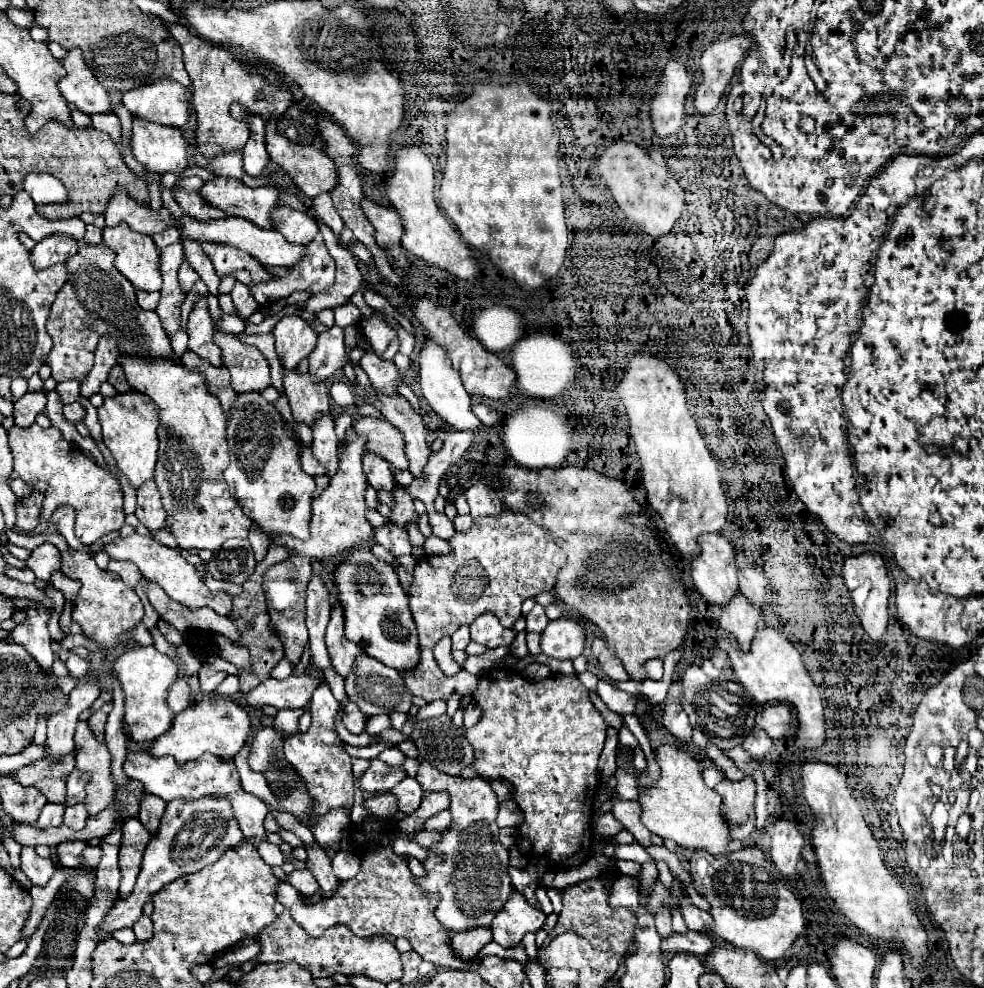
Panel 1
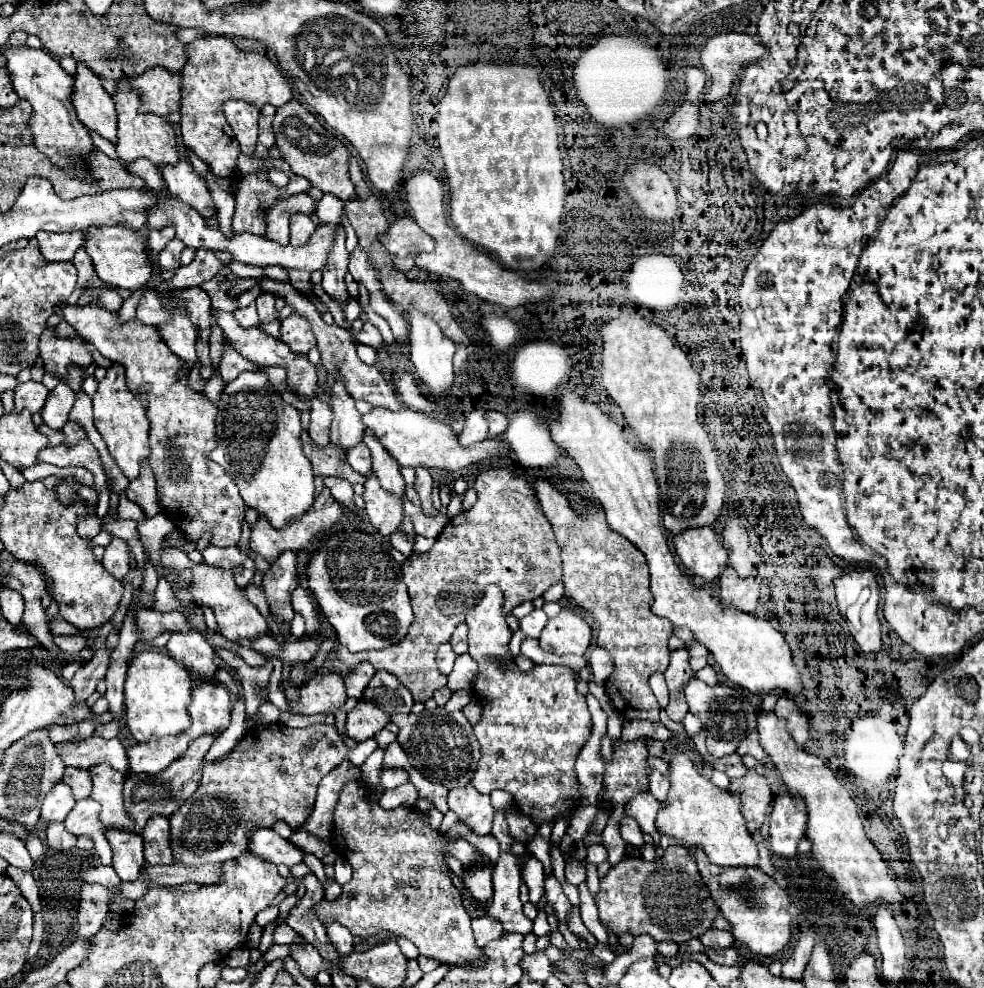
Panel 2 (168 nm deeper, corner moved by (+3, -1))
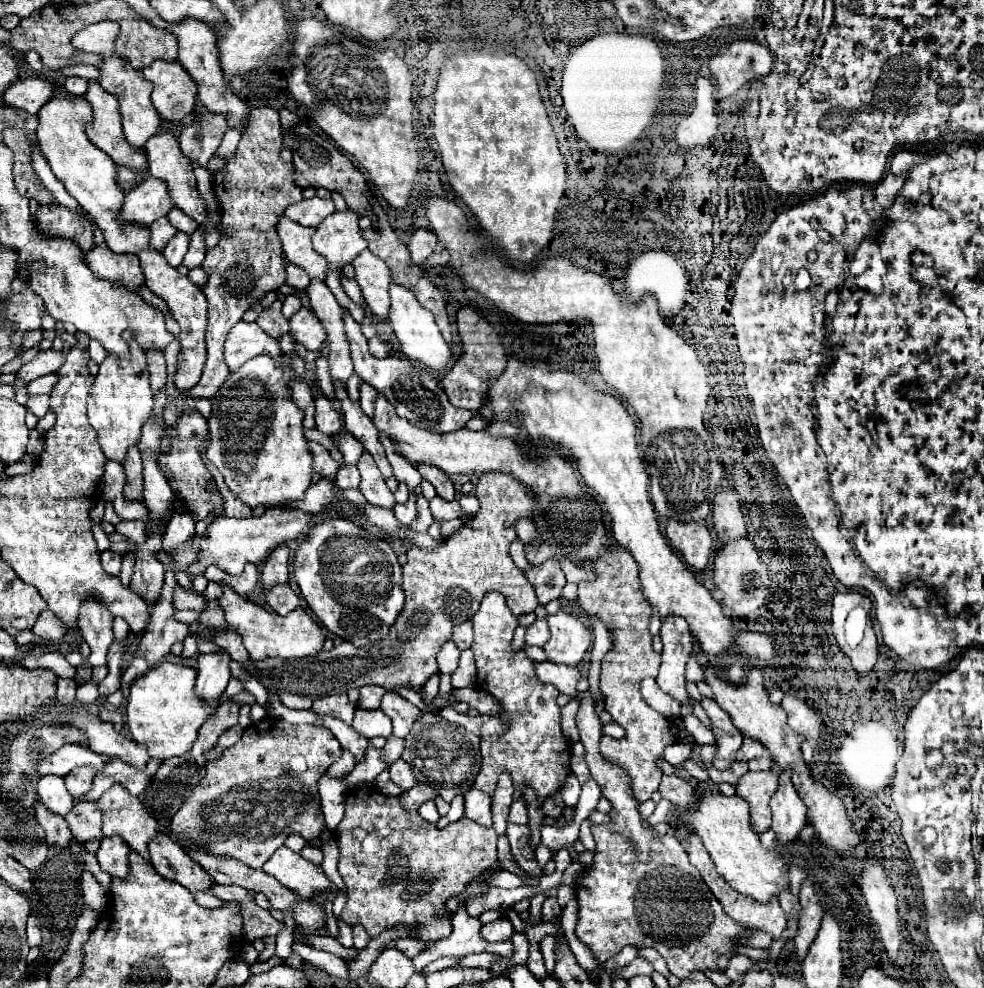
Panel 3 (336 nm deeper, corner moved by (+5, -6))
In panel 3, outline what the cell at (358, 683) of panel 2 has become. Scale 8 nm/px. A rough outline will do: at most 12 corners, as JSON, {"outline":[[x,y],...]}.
{"outline":[[384,687],[360,689],[358,705],[362,709],[380,709]]}

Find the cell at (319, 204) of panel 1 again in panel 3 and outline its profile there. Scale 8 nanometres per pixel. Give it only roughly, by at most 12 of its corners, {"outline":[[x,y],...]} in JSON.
{"outline":[[346,311],[354,371],[418,429],[452,433],[472,419],[422,365],[376,359]]}

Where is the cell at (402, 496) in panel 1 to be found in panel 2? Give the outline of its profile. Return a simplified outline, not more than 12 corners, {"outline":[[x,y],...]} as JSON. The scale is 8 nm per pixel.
{"outline":[[370,430],[364,444],[372,452],[372,468],[388,494],[406,500],[400,466]]}

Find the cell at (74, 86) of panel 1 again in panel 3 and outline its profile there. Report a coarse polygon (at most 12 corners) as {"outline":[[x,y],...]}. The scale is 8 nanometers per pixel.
{"outline":[[94,79],[86,101],[90,141],[118,167],[146,173],[146,151],[124,139],[118,101]]}

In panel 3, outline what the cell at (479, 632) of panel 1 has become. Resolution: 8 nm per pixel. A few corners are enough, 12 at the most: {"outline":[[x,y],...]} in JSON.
{"outline":[[498,593],[474,619],[476,684],[508,731],[484,737],[474,787],[502,771],[544,801],[570,773],[558,689],[512,651]]}

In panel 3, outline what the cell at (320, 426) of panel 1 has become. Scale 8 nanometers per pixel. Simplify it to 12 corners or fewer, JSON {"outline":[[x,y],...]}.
{"outline":[[316,397],[316,429],[334,435],[342,415],[328,397]]}

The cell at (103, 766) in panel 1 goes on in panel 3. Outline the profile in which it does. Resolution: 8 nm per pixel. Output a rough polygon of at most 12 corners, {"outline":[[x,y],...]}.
{"outline":[[124,787],[98,799],[102,833],[150,861],[158,821]]}

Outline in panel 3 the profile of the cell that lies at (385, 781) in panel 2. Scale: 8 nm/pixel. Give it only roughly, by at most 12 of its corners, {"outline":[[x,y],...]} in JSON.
{"outline":[[398,759],[392,763],[390,779],[404,791],[418,783],[412,767]]}

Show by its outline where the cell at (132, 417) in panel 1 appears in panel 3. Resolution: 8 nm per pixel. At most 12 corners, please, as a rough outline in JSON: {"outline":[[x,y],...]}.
{"outline":[[146,353],[106,355],[88,419],[108,459],[122,463],[154,405]]}

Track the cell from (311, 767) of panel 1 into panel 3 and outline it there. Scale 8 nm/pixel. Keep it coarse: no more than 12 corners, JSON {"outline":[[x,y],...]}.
{"outline":[[374,787],[334,833],[342,919],[448,937],[446,899],[498,859],[498,835],[440,829]]}

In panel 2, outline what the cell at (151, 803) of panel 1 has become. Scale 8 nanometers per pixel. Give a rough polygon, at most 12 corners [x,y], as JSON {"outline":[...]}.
{"outline":[[152,816],[142,830],[148,864],[172,864],[168,818]]}

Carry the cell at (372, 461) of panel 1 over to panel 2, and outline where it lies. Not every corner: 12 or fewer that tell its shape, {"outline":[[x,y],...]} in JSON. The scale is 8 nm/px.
{"outline":[[366,444],[348,452],[348,464],[362,476],[372,472]]}

